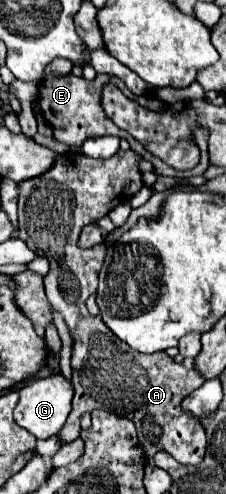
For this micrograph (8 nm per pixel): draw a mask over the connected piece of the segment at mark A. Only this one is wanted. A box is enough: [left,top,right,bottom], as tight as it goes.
[18,149,206,465]

